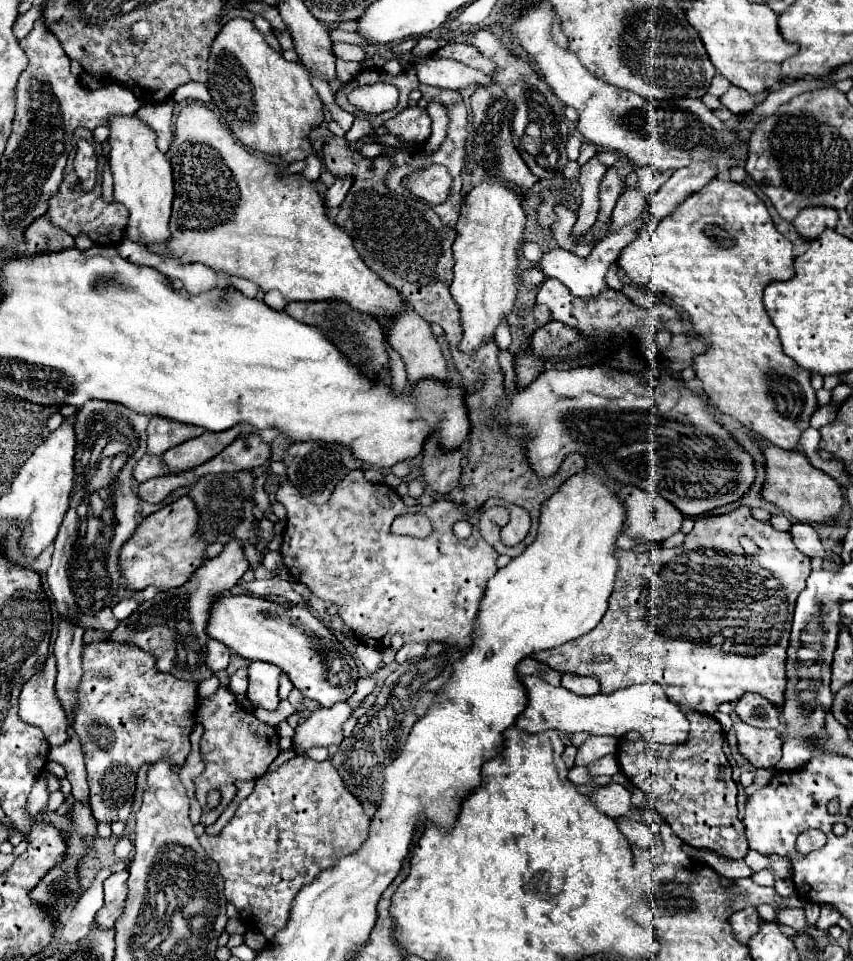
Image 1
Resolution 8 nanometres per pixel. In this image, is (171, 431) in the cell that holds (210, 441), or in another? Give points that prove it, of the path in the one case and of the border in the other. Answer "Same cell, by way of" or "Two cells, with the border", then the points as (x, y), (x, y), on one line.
Two cells, with the border (161, 457), (167, 450), (181, 445), (187, 440), (198, 438), (206, 431)

